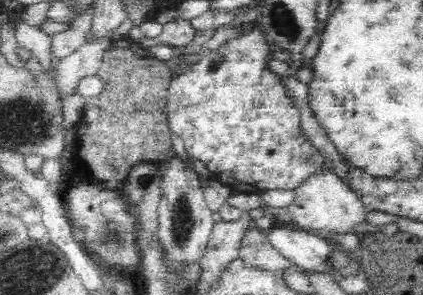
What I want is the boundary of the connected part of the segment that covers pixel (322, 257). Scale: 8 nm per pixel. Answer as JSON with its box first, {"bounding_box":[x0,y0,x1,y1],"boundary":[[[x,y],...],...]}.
{"bounding_box":[266,225,334,273],"boundary":[[[274,225],[266,231],[268,241],[294,268],[328,273],[327,255],[334,249],[325,236],[295,225]]]}

